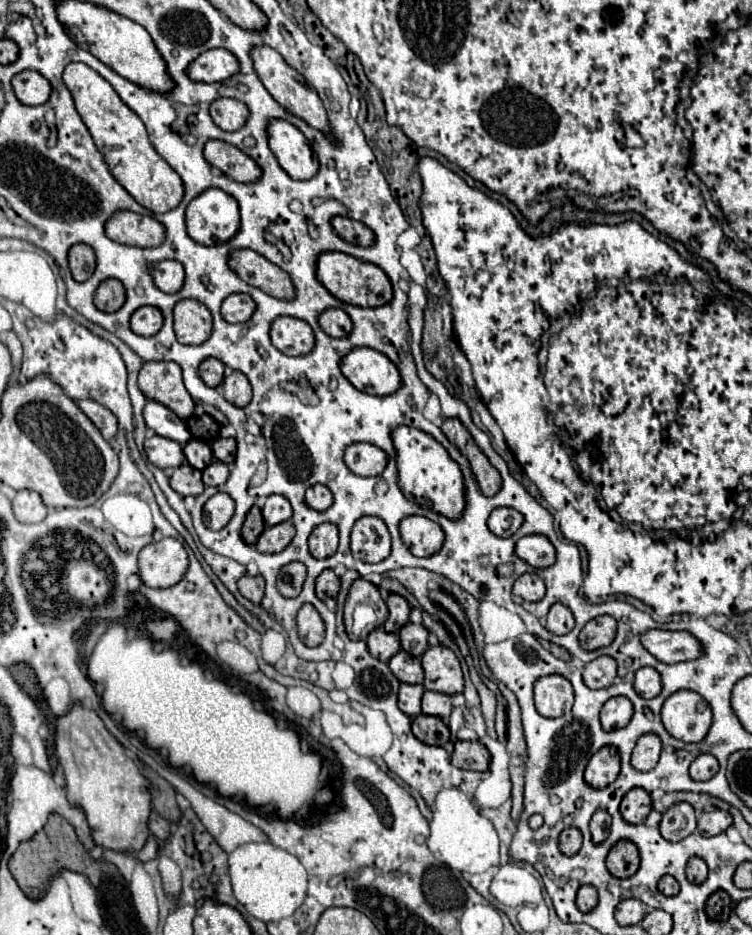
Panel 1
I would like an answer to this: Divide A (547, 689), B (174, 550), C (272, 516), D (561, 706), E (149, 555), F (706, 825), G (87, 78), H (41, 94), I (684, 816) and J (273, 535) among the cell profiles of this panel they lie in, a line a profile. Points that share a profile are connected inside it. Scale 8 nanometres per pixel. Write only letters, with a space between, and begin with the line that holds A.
A D
B E
C
F
G
H
I
J

